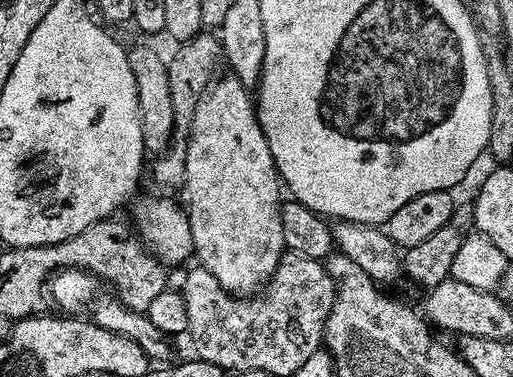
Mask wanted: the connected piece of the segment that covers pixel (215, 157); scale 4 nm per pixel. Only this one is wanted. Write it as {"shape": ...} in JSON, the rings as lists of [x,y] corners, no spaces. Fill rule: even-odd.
{"shape":[[[221,75],[214,80],[213,84],[206,89],[205,94],[199,99],[195,107],[195,115],[189,124],[189,139],[185,142],[185,183],[183,186],[183,208],[185,214],[189,216],[189,226],[191,227],[191,239],[193,240],[193,252],[200,268],[211,271],[215,279],[219,281],[219,287],[223,287],[234,297],[253,295],[258,292],[271,279],[275,267],[279,267],[281,254],[286,252],[283,243],[283,223],[281,222],[281,202],[283,200],[283,182],[281,176],[277,174],[277,164],[271,155],[269,140],[263,135],[261,124],[257,122],[257,111],[254,98],[250,90],[239,79],[232,75]]]}

